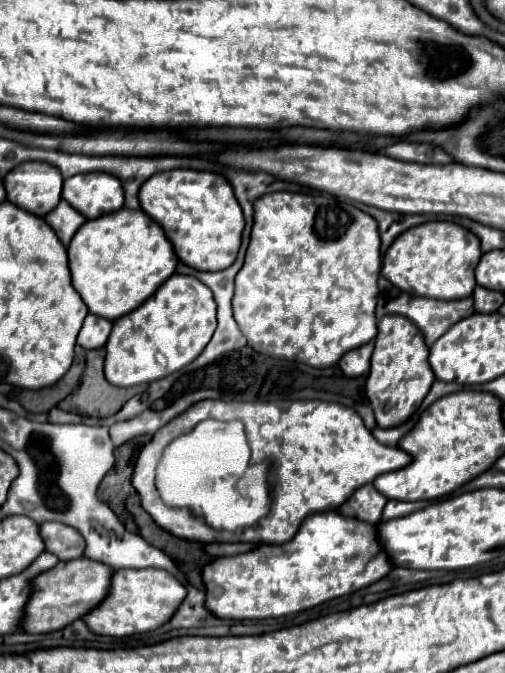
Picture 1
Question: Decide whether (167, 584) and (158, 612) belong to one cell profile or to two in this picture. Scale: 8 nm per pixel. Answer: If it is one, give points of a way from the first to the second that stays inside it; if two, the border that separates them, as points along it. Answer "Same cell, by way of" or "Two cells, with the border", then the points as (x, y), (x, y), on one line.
Same cell, by way of (171, 602)

